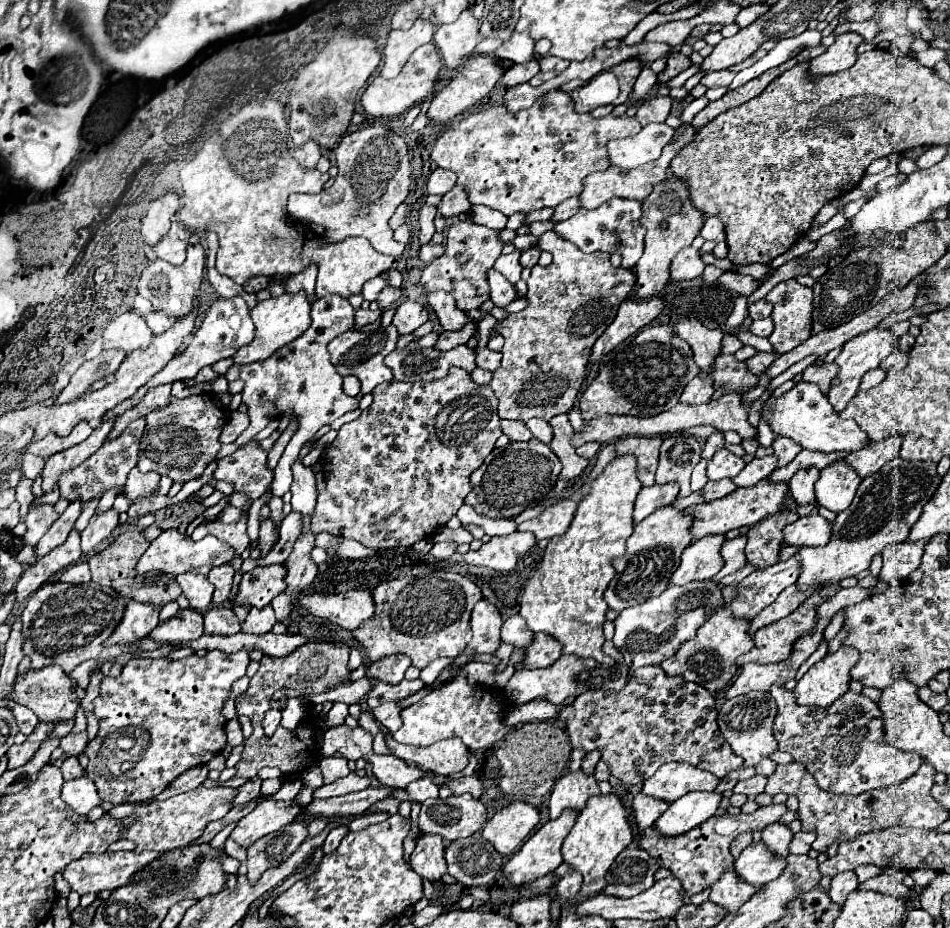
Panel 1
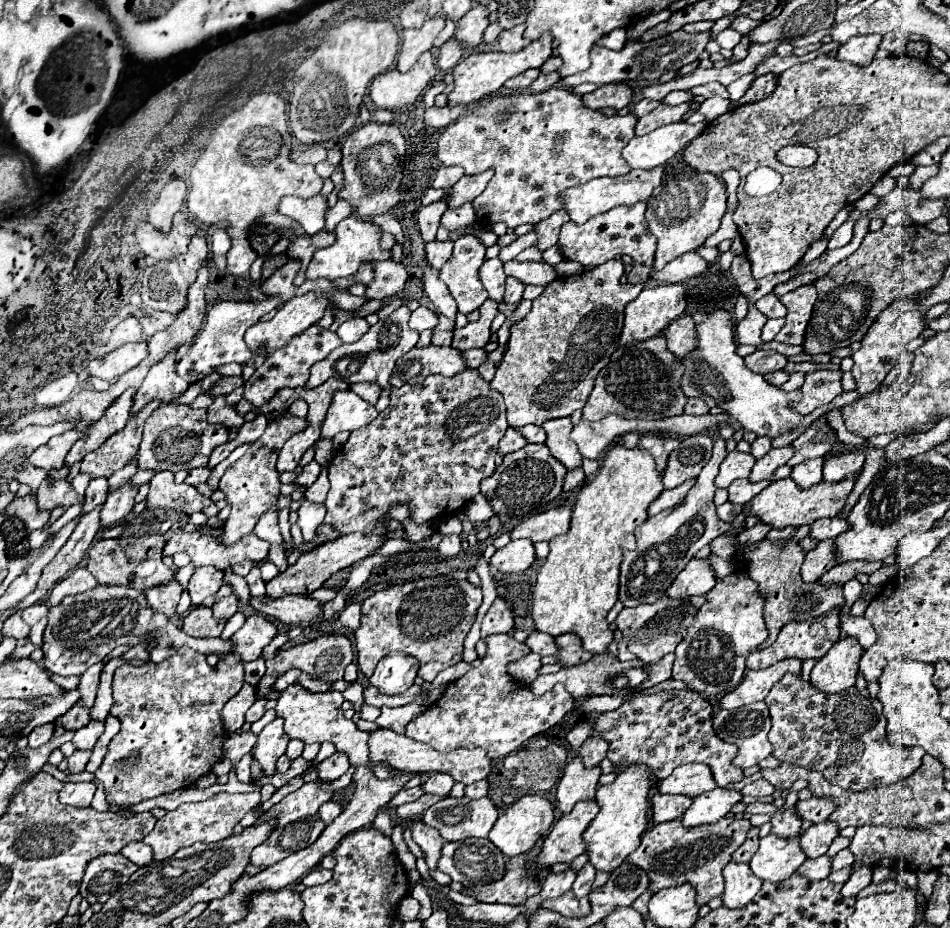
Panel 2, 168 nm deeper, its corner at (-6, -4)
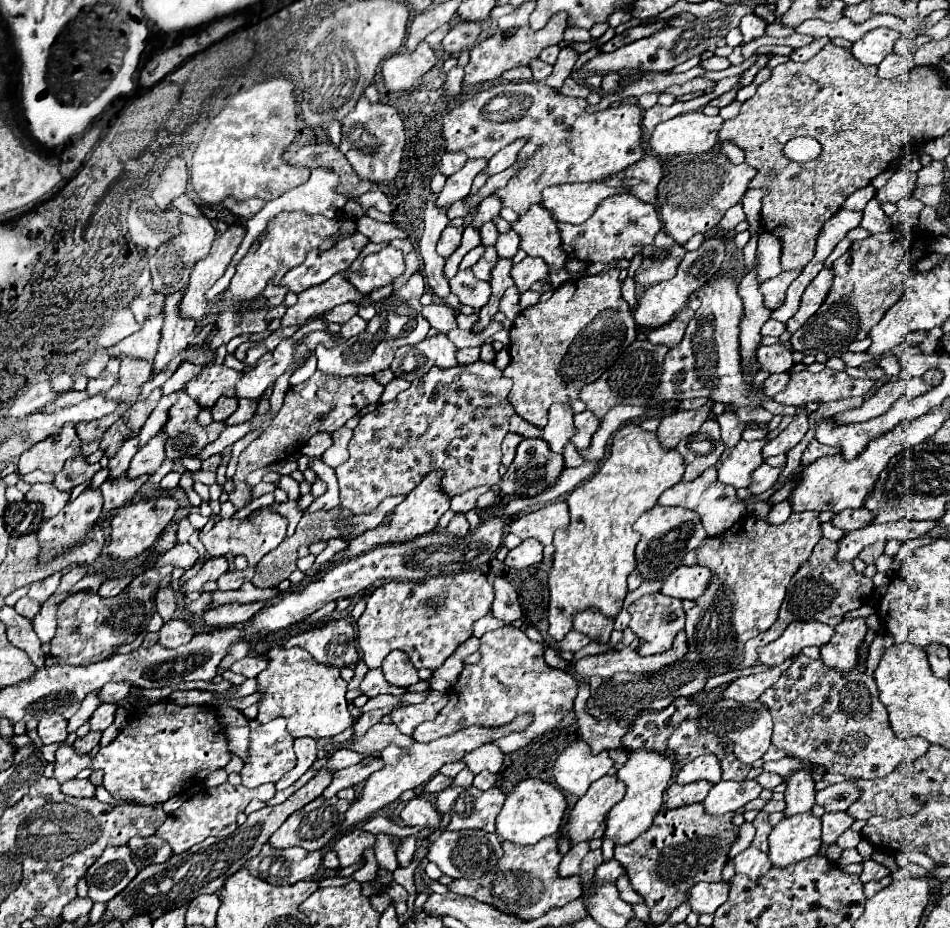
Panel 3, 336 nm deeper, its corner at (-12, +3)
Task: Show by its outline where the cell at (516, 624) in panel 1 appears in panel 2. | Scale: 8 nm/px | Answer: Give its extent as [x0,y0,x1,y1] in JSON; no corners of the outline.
[524,632,556,656]

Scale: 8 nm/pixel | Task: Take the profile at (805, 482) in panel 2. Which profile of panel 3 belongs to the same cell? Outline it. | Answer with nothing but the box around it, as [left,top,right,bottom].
[802,439,840,463]

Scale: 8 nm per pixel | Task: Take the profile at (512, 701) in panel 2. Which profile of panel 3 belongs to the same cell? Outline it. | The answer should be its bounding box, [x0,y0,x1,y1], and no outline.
[414,625,578,753]

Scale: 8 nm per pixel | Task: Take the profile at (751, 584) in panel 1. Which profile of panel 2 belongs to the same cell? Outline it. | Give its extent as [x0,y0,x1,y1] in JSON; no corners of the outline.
[800,540,834,582]

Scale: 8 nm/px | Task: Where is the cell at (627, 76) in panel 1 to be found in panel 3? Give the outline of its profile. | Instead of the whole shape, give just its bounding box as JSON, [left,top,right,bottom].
[600,73,620,93]

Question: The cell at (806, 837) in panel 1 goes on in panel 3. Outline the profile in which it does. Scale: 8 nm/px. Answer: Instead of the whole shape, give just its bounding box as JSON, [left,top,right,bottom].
[822,813,854,845]

